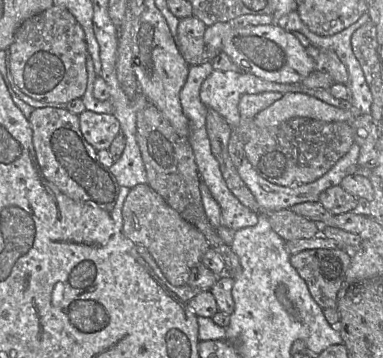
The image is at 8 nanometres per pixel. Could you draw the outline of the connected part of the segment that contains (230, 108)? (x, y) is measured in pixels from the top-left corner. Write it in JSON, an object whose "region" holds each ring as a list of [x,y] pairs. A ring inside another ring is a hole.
{"region":[[[214,70],[207,79],[202,83],[200,89],[200,100],[207,107],[218,112],[225,121],[233,128],[240,123],[241,116],[239,113],[239,101],[242,95],[258,94],[264,92],[280,92],[280,93],[303,93],[322,100],[323,102],[336,106],[338,108],[351,108],[348,101],[338,99],[332,96],[329,90],[309,89],[301,84],[280,84],[261,79],[249,72],[243,71],[218,71]]]}

